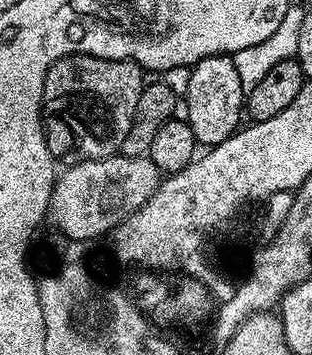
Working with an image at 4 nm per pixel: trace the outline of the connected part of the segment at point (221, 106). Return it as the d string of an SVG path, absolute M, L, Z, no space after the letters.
M217 54L202 58L198 64L190 67L188 76L185 78L185 86L187 82L187 114L185 120L193 128L193 136L196 143L200 147L210 148L221 144L226 138L240 129L241 121L245 114L245 83L239 75L239 68L235 65L234 57Z

